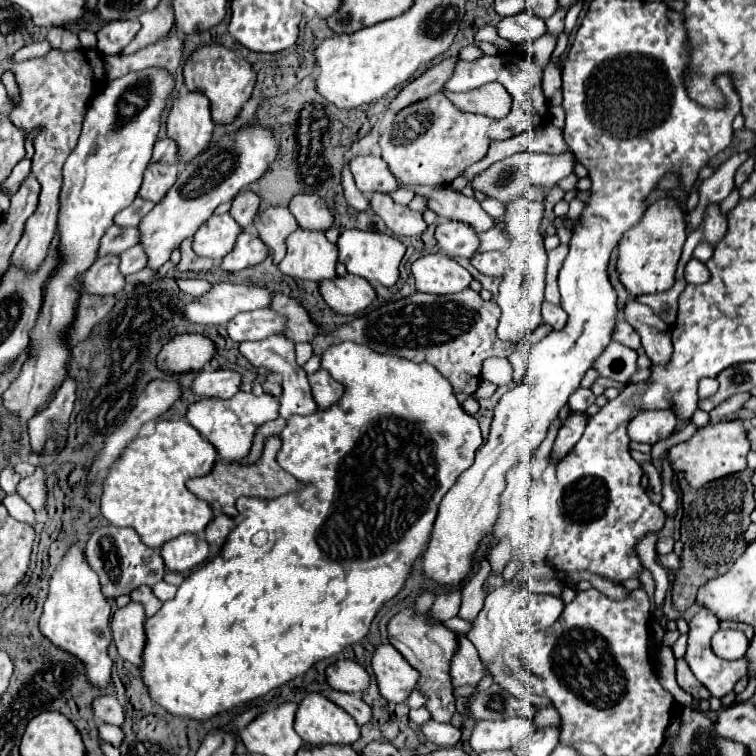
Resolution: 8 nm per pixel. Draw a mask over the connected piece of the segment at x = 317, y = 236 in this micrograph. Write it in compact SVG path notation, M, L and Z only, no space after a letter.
M298 228L286 240L288 252L278 264L280 272L298 280L332 280L336 278L338 246L328 242L322 232Z

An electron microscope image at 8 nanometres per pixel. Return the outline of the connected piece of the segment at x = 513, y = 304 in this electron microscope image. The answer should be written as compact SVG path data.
M534 188L532 200L526 196L520 196L520 200L514 200L512 204L506 204L508 216L504 216L502 224L510 238L508 248L508 270L502 276L500 282L500 294L498 294L498 306L502 310L500 324L498 324L498 338L504 342L512 342L514 346L522 346L530 342L530 336L540 326L540 304L544 300L544 278L546 278L546 250L542 246L540 236L540 220L542 220L542 202L548 190Z

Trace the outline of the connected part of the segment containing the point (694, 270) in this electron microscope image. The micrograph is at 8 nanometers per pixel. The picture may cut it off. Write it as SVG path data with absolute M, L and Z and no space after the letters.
M690 258L686 268L684 268L684 278L686 278L688 284L704 284L704 282L708 282L710 272L708 272L704 262L700 262L696 258Z

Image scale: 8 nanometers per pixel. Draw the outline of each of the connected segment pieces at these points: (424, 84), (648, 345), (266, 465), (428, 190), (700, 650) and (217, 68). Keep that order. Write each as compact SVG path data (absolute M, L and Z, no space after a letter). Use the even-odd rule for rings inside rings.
M452 56L452 58L444 60L444 62L428 68L422 76L418 76L416 80L412 80L410 84L406 84L406 86L400 90L400 94L398 94L398 96L392 100L392 104L390 104L390 110L396 114L396 112L400 112L402 108L406 108L406 106L410 106L410 104L414 104L414 102L426 100L428 96L440 92L440 88L442 88L444 82L448 80L448 76L452 76L452 68L454 68L456 62L458 62L458 58Z
M628 296L624 302L624 318L634 326L634 330L642 338L642 346L648 354L648 358L654 364L666 364L668 356L672 354L672 344L670 344L670 326L664 324L652 308L636 302L636 298Z
M272 436L266 440L264 444L264 452L260 456L260 460L252 466L242 466L242 464L220 464L216 462L216 466L212 468L210 476L202 476L202 478L192 478L188 480L188 490L192 494L196 494L200 500L208 502L210 508L230 516L230 518L236 518L238 516L238 510L236 510L236 500L240 496L250 496L250 498L278 498L286 492L296 492L300 490L302 482L296 480L292 474L288 474L278 462L276 462L276 454L280 450L282 442L278 436Z
M408 184L404 188L412 190L418 196L424 196L428 208L436 212L440 218L464 220L472 224L478 232L484 232L494 226L494 220L482 210L482 206L474 198L466 198L458 194L456 190L452 190L450 184L440 184L440 186Z
M700 608L700 612L690 620L688 650L686 650L686 656L684 656L684 660L688 662L688 666L690 666L690 670L694 672L694 676L696 676L696 678L710 690L710 694L716 696L716 698L722 698L724 694L732 692L734 684L736 684L742 676L746 676L746 666L748 666L748 662L746 662L744 658L728 662L728 660L720 660L720 658L714 654L710 639L719 628L720 622L716 616L708 609Z
M212 44L212 46L202 46L200 50L196 50L192 54L192 60L194 62L188 62L184 66L184 82L188 86L190 92L200 92L204 96L210 98L212 102L212 120L216 124L232 124L244 102L252 96L252 88L254 88L254 82L256 82L256 72L252 70L252 66L238 58L232 50L224 48L224 46L218 46L218 44Z

